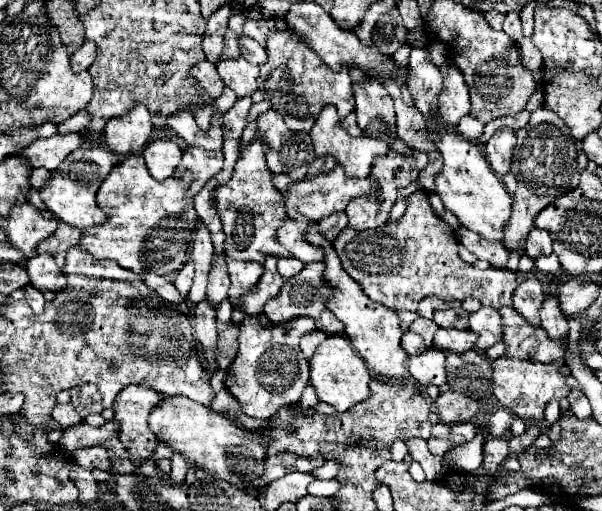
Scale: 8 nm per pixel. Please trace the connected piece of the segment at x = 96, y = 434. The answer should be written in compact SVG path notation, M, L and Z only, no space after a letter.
M115 420L106 422L104 427L90 427L88 423L80 423L64 431L60 445L70 453L80 447L92 447L105 442L117 457L127 458L128 452L118 439L119 423Z

